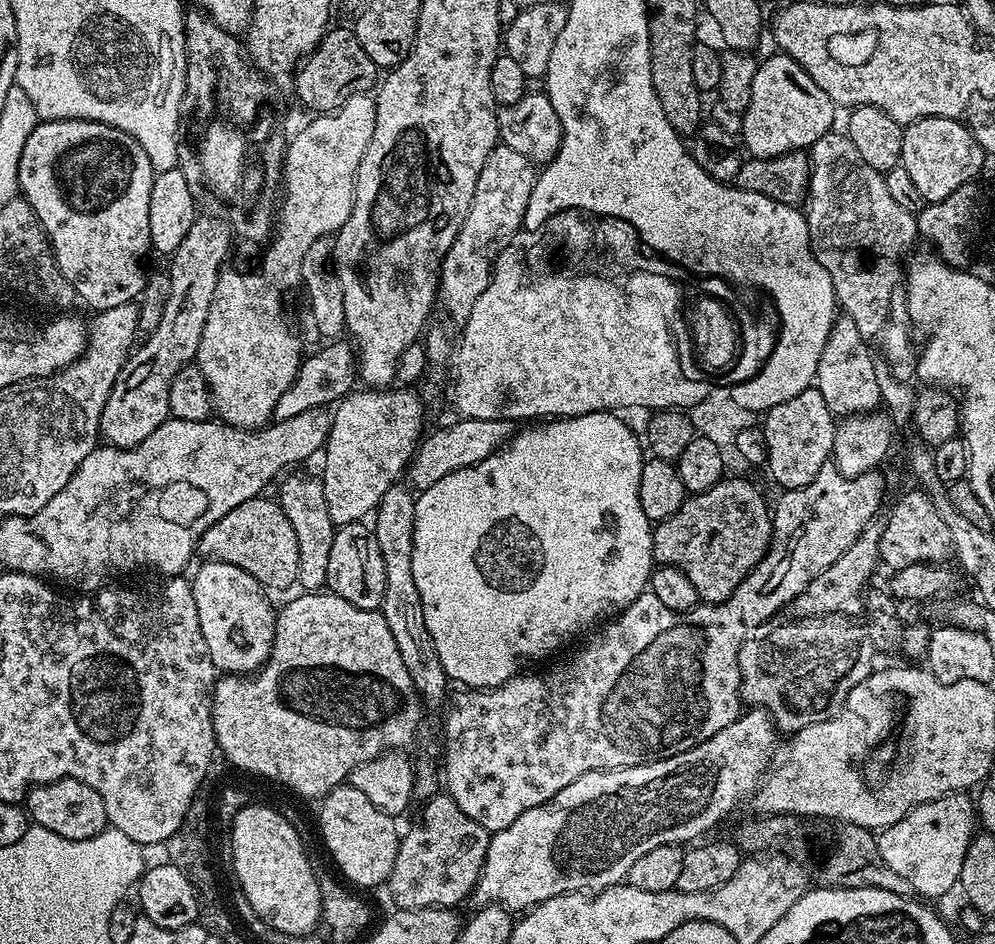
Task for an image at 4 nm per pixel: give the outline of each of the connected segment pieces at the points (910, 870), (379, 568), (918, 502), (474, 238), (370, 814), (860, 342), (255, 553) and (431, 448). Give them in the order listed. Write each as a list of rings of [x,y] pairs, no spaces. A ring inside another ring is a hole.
[[[951,792],[948,796],[911,808],[906,818],[883,829],[878,836],[878,850],[886,866],[910,882],[917,897],[944,896],[951,888],[957,887],[966,846],[970,846],[977,828],[973,797],[968,792]]]
[[[367,523],[342,524],[337,527],[334,542],[330,546],[330,562],[326,565],[327,591],[338,598],[346,598],[350,606],[358,606],[371,612],[379,609],[386,590],[386,566],[382,566],[382,550],[378,550],[378,538],[372,533]]]
[[[914,490],[914,492],[908,492],[905,496],[900,497],[896,505],[892,508],[892,513],[888,516],[888,521],[883,521],[880,530],[880,558],[881,561],[886,565],[889,564],[889,569],[895,570],[897,568],[905,568],[906,566],[914,566],[915,564],[939,564],[941,562],[947,561],[953,555],[952,544],[950,540],[950,533],[946,530],[945,523],[942,522],[941,515],[937,515],[937,511],[934,510],[934,505],[930,502],[930,498],[927,497],[926,493],[921,490]]]
[[[497,143],[490,158],[486,158],[486,166],[482,166],[482,174],[478,174],[478,186],[474,186],[474,198],[466,222],[462,222],[458,238],[450,242],[450,250],[446,250],[440,263],[438,300],[442,308],[444,304],[447,319],[453,325],[462,326],[468,321],[474,302],[482,298],[482,290],[486,290],[490,282],[492,265],[502,250],[517,239],[516,231],[521,231],[526,206],[530,202],[530,190],[534,190],[537,175],[537,165],[526,158],[526,154],[518,154],[518,150],[510,150],[505,144]]]
[[[347,782],[323,797],[318,807],[320,836],[324,839],[333,862],[340,867],[341,874],[345,876],[343,879],[357,889],[372,888],[375,884],[383,885],[392,872],[394,858],[400,845],[401,833],[396,832],[397,821],[378,810],[378,806],[374,806],[374,802],[366,798],[366,794],[354,790]]]
[[[843,314],[837,315],[830,338],[826,338],[814,381],[833,417],[858,416],[881,407],[878,378],[874,378],[874,353],[868,348],[871,348],[869,341],[858,334],[858,326],[854,326],[852,319]]]
[[[264,494],[255,496],[242,502],[242,506],[234,506],[230,514],[222,514],[222,518],[202,534],[198,552],[201,557],[230,562],[230,566],[246,570],[246,574],[253,576],[265,589],[288,588],[297,583],[298,538],[280,503],[266,497]]]
[[[456,418],[453,424],[432,432],[419,441],[416,451],[410,461],[412,468],[411,487],[423,490],[434,486],[441,478],[446,478],[454,470],[462,470],[466,466],[474,466],[497,452],[503,444],[508,443],[514,435],[514,424],[510,420],[469,420]]]

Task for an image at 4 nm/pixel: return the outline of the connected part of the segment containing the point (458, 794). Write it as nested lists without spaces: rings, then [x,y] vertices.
[[[829,462],[822,466],[822,470],[818,470],[818,474],[814,474],[814,482],[781,491],[779,493],[780,501],[771,509],[772,540],[768,543],[768,553],[760,559],[758,566],[754,566],[750,575],[733,590],[730,598],[726,598],[721,604],[701,603],[689,612],[675,612],[662,606],[662,602],[658,602],[656,595],[651,590],[646,590],[638,598],[634,598],[634,602],[630,602],[630,606],[626,606],[626,610],[622,610],[619,616],[609,619],[599,629],[601,632],[597,636],[589,635],[587,637],[589,640],[585,642],[584,648],[578,649],[569,660],[564,660],[561,664],[546,669],[545,672],[521,671],[506,682],[502,682],[502,686],[497,688],[487,690],[470,688],[460,690],[456,697],[453,695],[451,697],[451,700],[453,699],[452,709],[449,710],[448,721],[444,724],[442,784],[447,795],[452,796],[454,802],[458,802],[458,806],[465,811],[467,816],[474,818],[474,822],[478,822],[478,826],[482,826],[491,834],[498,830],[506,830],[506,826],[510,826],[510,822],[514,822],[514,818],[518,818],[518,814],[522,814],[534,806],[542,806],[542,802],[554,798],[554,794],[558,794],[558,790],[570,786],[570,782],[574,782],[574,778],[582,778],[582,774],[605,772],[607,768],[629,768],[639,764],[649,764],[652,760],[661,760],[674,754],[682,754],[686,750],[706,742],[706,738],[714,738],[714,734],[718,734],[718,730],[726,730],[726,726],[730,726],[730,722],[734,722],[742,714],[738,654],[742,650],[745,638],[755,628],[762,626],[762,622],[770,619],[778,609],[789,604],[794,598],[798,598],[798,594],[802,594],[802,590],[806,590],[806,586],[810,582],[814,582],[814,578],[818,578],[818,574],[822,574],[822,570],[834,566],[834,562],[838,562],[838,558],[842,558],[842,554],[846,554],[846,550],[850,550],[850,546],[854,546],[854,542],[860,537],[862,530],[866,530],[866,526],[873,523],[875,516],[872,515],[879,510],[880,503],[884,500],[884,476],[882,473],[883,471],[877,470],[857,476],[843,476],[836,469],[836,465]]]

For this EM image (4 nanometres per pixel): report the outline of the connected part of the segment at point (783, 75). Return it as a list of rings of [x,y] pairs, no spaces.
[[[775,55],[757,63],[750,106],[746,106],[740,121],[739,135],[749,157],[781,156],[811,149],[812,144],[833,131],[835,125],[832,123],[838,108],[830,94],[826,94],[826,90],[822,90],[822,86],[818,86],[818,82],[814,82],[794,58]]]

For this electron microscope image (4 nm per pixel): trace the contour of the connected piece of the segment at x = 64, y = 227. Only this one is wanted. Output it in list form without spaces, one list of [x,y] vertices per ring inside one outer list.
[[[45,120],[37,123],[30,138],[26,138],[26,146],[22,150],[22,158],[18,162],[19,195],[34,210],[34,214],[38,214],[44,227],[44,233],[47,234],[48,242],[52,246],[58,270],[66,278],[66,282],[70,282],[73,293],[79,299],[81,296],[96,312],[110,310],[114,306],[131,304],[139,297],[144,288],[146,268],[143,268],[140,263],[143,262],[144,255],[152,248],[150,242],[150,186],[153,175],[152,163],[150,158],[146,158],[146,150],[142,150],[142,146],[138,146],[138,142],[134,138],[130,138],[130,134],[109,124],[93,120]]]

